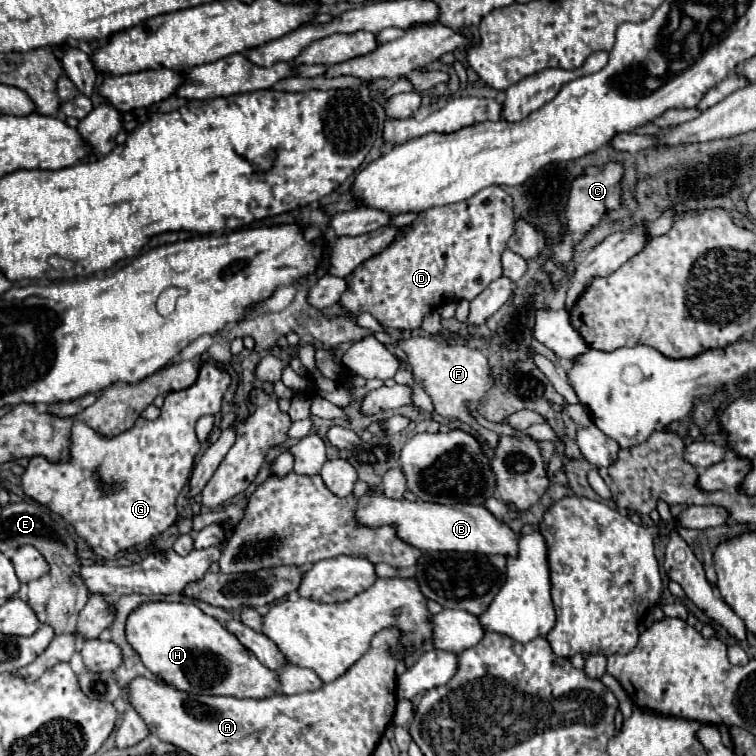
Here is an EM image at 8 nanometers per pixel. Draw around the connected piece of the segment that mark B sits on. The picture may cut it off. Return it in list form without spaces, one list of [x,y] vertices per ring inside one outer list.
[[[356,481],[354,495],[358,497],[356,519],[364,525],[394,523],[398,537],[422,551],[468,551],[482,555],[504,555],[514,557],[518,553],[518,535],[504,523],[498,521],[484,505],[438,505],[426,501],[396,501],[380,495],[372,495],[364,481]]]

